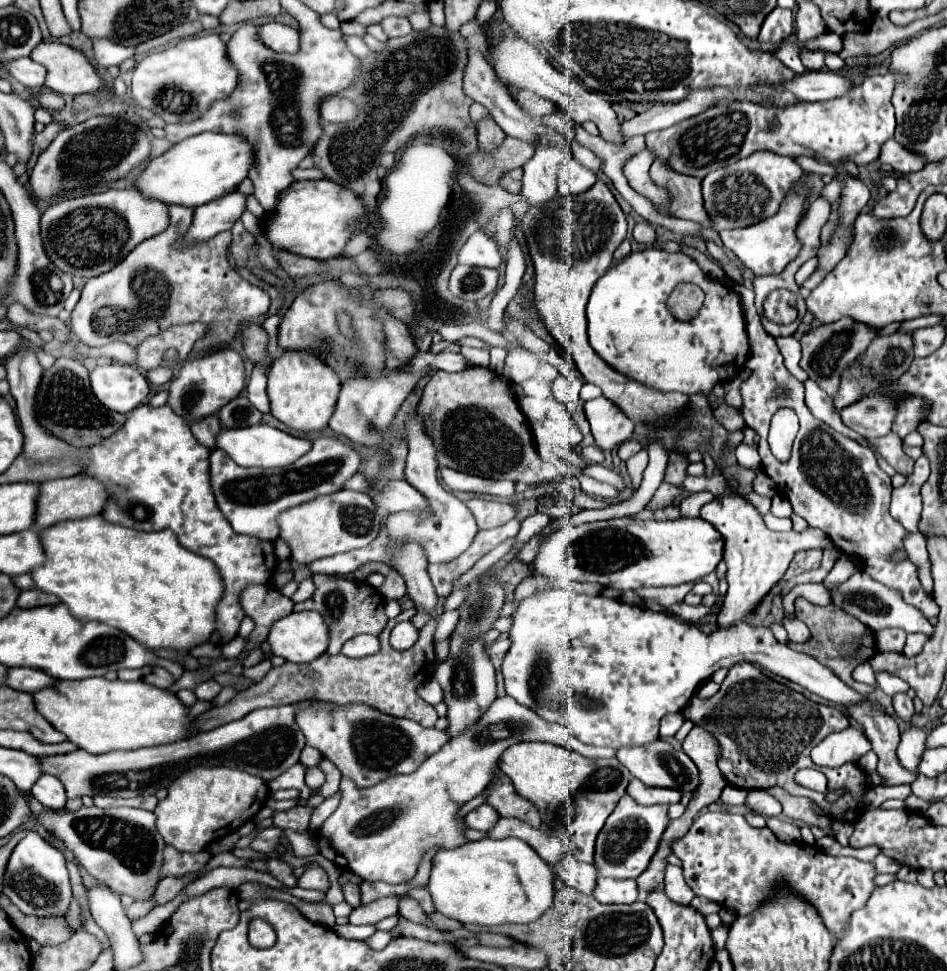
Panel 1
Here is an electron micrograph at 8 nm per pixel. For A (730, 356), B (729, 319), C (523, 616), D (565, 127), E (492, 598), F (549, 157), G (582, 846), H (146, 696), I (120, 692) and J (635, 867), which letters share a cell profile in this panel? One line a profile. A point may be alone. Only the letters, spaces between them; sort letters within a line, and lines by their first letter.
A B
C
D
E
F
G
H I
J

